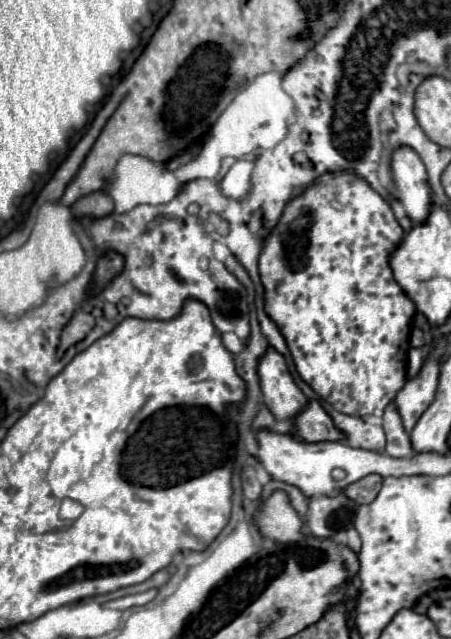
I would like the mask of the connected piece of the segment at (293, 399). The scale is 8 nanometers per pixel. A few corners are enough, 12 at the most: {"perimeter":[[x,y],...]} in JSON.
{"perimeter":[[273,347],[257,373],[267,409],[291,421],[307,397]]}

